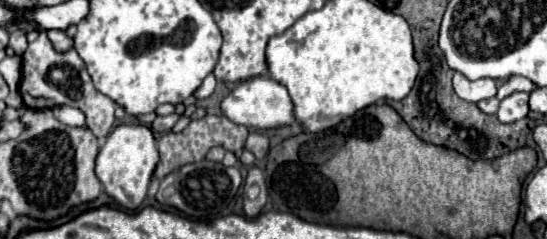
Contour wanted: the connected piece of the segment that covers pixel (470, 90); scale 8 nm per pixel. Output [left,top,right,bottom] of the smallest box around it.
[454,73,496,103]

